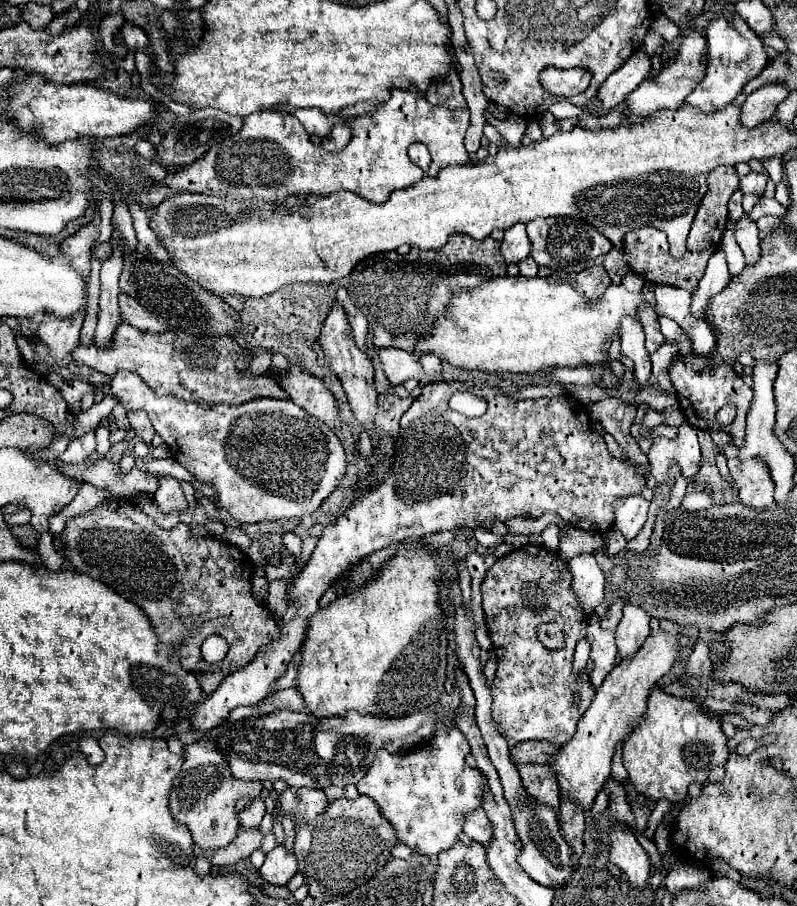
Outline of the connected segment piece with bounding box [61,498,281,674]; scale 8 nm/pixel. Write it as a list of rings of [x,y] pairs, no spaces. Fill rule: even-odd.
[[[111,498],[109,502],[93,508],[89,514],[73,518],[67,526],[71,526],[73,532],[67,534],[65,530],[61,538],[65,556],[73,562],[75,570],[79,574],[87,574],[95,580],[105,582],[107,586],[117,590],[117,594],[137,604],[151,620],[157,638],[163,644],[173,644],[173,648],[177,648],[175,656],[179,658],[181,668],[185,668],[187,672],[219,670],[223,674],[233,674],[251,664],[263,646],[269,646],[271,642],[281,638],[281,630],[277,628],[271,610],[259,604],[251,594],[251,562],[249,556],[243,554],[237,546],[227,544],[223,540],[219,542],[211,536],[193,536],[191,528],[183,522],[177,524],[173,530],[163,530],[147,514],[135,512],[131,502],[125,498]],[[175,600],[181,600],[181,604],[175,606]],[[211,635],[225,638],[229,646],[227,656],[215,664],[205,662],[201,654],[203,640]]]

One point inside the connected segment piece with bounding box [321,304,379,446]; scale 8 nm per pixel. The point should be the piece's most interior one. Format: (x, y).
(351, 365)

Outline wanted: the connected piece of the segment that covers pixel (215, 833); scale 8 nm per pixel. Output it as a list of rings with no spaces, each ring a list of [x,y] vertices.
[[[201,738],[189,746],[185,746],[185,762],[183,768],[177,776],[177,782],[171,788],[171,796],[169,796],[169,810],[173,814],[173,818],[179,824],[185,824],[191,834],[193,834],[193,842],[197,846],[201,846],[205,852],[209,850],[217,850],[217,848],[225,848],[227,844],[233,842],[233,838],[239,832],[239,816],[237,816],[237,802],[241,798],[257,798],[263,790],[263,784],[257,780],[239,780],[231,774],[229,762],[223,760],[221,750],[217,748],[217,740],[215,738]]]

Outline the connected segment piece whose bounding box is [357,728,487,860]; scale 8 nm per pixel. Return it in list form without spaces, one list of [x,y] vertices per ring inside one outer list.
[[[457,728],[437,732],[433,740],[405,754],[379,750],[367,774],[357,782],[357,790],[379,804],[403,844],[435,860],[441,850],[459,840],[467,814],[483,806],[485,774],[467,766],[467,754],[469,744]]]

